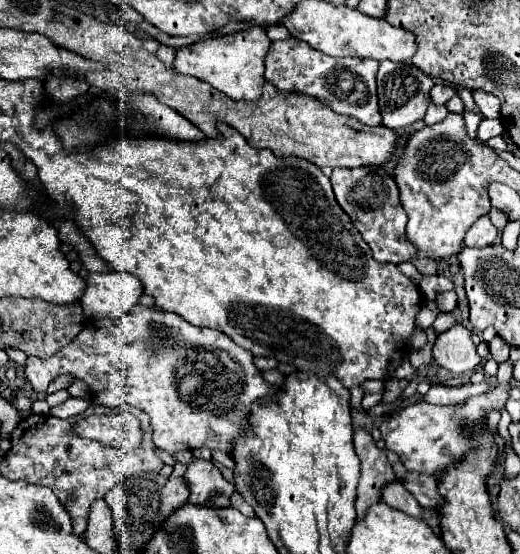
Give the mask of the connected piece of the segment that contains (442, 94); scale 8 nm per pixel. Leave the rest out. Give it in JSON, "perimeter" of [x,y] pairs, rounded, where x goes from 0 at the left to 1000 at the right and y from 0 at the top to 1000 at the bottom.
{"perimeter":[[[848,146],[848,150],[837,150],[837,157],[829,161],[829,182],[833,186],[840,186],[840,190],[856,190],[871,171],[875,171],[875,161],[867,157],[867,150],[856,150],[856,146]]]}

